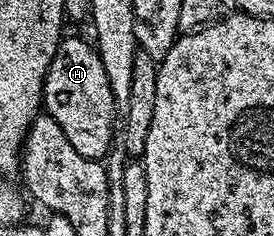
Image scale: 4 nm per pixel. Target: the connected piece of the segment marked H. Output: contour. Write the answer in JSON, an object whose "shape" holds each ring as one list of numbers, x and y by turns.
{"shape":[[65,36,60,42,58,51,54,51,54,59,48,68,44,80,43,108,66,131,66,139,70,139,70,147,78,151,78,155,93,159,104,159,114,144,112,128,117,128,118,114,114,107,114,91,110,91,110,79,106,79,106,70,102,67,102,59,96,53,96,46,91,40,83,41,80,37]]}

